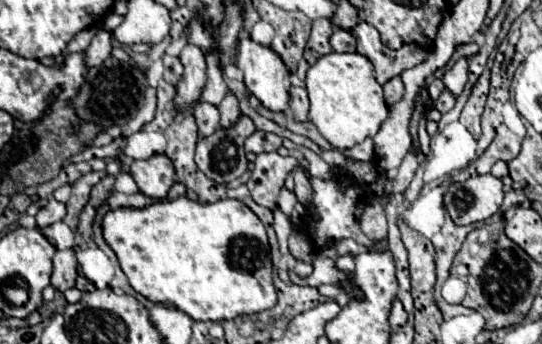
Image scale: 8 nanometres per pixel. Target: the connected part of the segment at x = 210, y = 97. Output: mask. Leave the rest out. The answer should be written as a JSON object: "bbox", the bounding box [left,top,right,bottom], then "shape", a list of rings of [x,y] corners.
{"bbox":[201,48,229,106],"shape":[[[217,48],[209,50],[209,54],[205,54],[205,60],[207,60],[207,82],[205,82],[205,90],[201,92],[201,100],[213,106],[219,106],[219,102],[227,96],[227,90],[229,90],[221,76],[219,50]]]}

